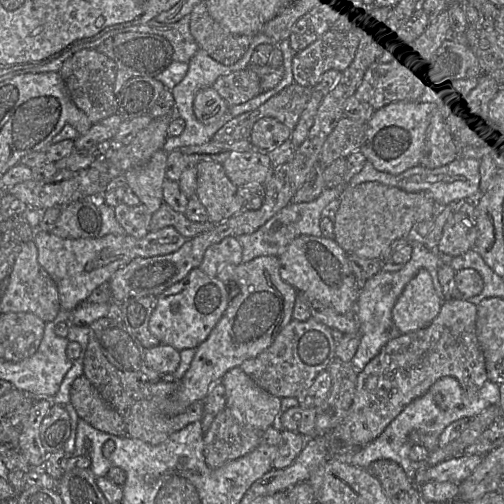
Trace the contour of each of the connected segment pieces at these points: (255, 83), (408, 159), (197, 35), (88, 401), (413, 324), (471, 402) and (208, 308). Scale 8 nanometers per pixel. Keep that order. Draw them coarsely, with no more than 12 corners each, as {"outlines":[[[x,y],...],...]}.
{"outlines":[[[250,69],[222,75],[212,87],[229,106],[261,93]],[[398,101],[367,122],[360,151],[394,175],[419,165],[433,103]],[[205,1],[190,14],[190,31],[200,49],[233,65],[254,36],[225,30]],[[84,375],[73,381],[70,403],[95,429],[127,436],[122,417]],[[422,268],[397,299],[393,322],[401,333],[422,329],[442,303]],[[442,377],[347,461],[391,460],[413,479],[429,467],[409,457],[413,430],[440,435],[450,423],[498,406],[489,379],[468,395]],[[198,267],[157,297],[149,330],[196,349],[228,307],[228,285]]]}

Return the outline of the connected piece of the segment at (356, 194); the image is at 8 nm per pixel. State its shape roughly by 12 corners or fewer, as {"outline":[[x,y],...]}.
{"outline":[[348,186],[333,239],[382,260],[439,209],[426,191]]}

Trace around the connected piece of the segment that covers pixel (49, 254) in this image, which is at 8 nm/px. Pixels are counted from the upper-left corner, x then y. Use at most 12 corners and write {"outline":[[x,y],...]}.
{"outline":[[174,227],[142,238],[36,230],[38,262],[72,311],[135,258],[173,253]]}

